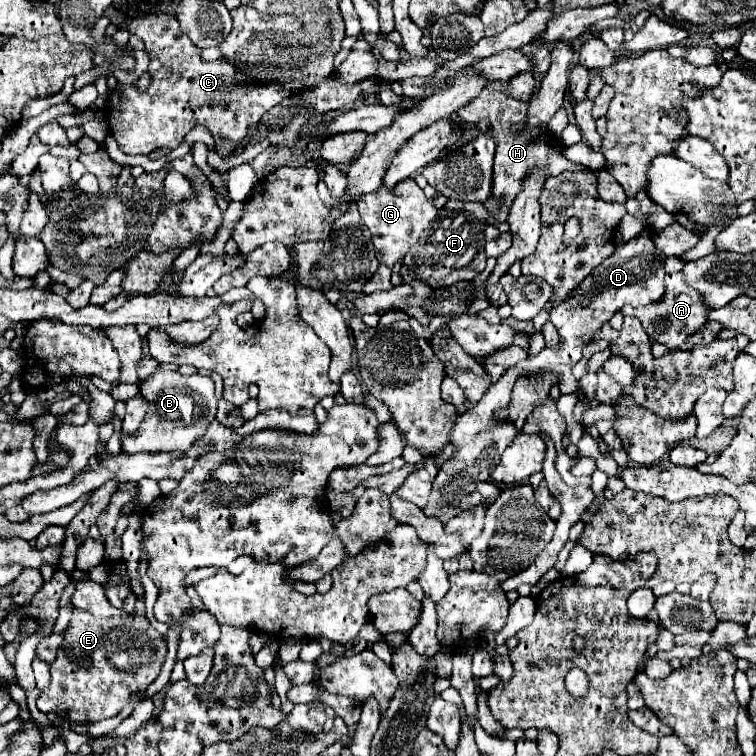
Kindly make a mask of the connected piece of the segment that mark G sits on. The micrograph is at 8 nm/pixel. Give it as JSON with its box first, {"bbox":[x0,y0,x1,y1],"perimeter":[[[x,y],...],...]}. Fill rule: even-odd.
{"bbox":[357,178,437,267],"perimeter":[[[412,178],[399,182],[391,191],[377,189],[369,195],[359,197],[357,209],[359,209],[363,223],[369,227],[373,235],[373,245],[375,245],[379,263],[387,267],[393,267],[401,257],[405,257],[409,247],[419,241],[421,233],[437,217],[437,209],[433,207],[433,203],[425,197],[423,189]]]}

